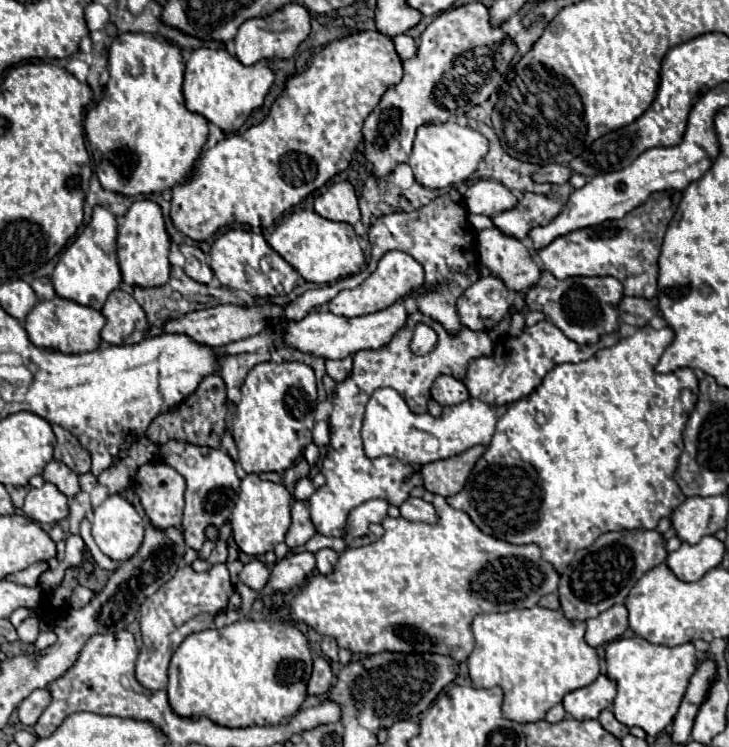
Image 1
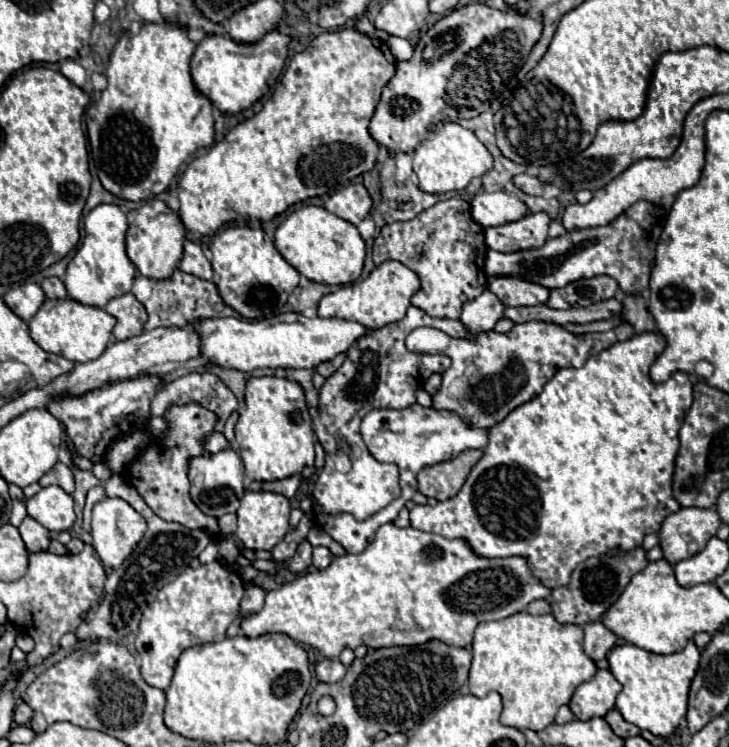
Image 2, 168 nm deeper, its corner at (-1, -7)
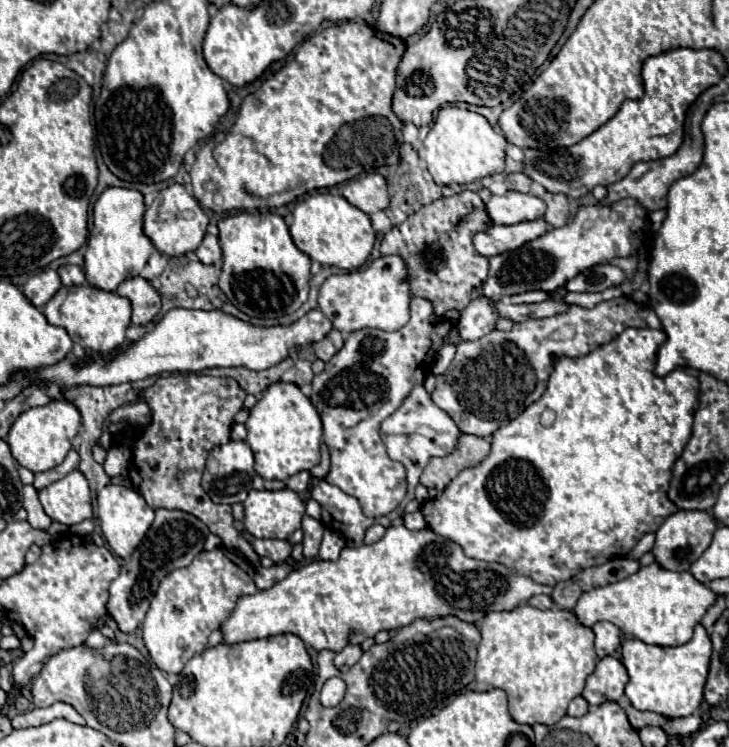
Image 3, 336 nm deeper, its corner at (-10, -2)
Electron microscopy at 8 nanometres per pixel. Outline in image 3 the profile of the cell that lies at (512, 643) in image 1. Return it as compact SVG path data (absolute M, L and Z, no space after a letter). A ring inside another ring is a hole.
M523 603L515 611L489 613L481 623L481 637L483 639L479 643L479 657L475 663L477 691L489 691L493 687L503 689L509 697L509 715L517 723L557 723L567 713L569 701L581 695L585 679L591 675L591 671L595 671L599 663L599 657L593 649L593 629L579 623L575 613L557 607L543 611Z

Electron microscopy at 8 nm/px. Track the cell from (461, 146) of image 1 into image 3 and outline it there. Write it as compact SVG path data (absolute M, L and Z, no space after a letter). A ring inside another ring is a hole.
M445 105L439 111L437 121L433 123L423 143L421 159L427 163L427 171L431 173L437 185L453 185L453 183L465 185L487 175L503 173L505 145L507 145L507 139L495 133L483 115L477 115L473 111L459 109L453 105Z

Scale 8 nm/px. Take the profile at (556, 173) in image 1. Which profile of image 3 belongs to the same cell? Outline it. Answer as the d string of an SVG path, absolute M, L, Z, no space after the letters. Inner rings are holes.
M511 173L505 177L505 185L513 191L521 191L521 193L529 193L531 189L531 179L525 173Z

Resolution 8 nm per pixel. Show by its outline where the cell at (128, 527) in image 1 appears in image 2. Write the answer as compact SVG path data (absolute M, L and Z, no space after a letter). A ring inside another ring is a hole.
M104 498L92 508L92 546L98 552L104 566L118 568L130 552L136 548L136 544L142 540L146 532L144 518L122 498Z

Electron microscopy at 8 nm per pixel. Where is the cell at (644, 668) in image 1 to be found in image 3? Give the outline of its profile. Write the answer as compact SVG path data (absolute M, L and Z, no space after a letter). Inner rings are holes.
M697 625L697 633L693 635L693 639L679 647L657 647L647 645L639 639L625 639L621 649L623 665L629 671L625 695L635 709L653 711L667 719L677 719L689 717L701 705L711 657L711 641L703 625Z

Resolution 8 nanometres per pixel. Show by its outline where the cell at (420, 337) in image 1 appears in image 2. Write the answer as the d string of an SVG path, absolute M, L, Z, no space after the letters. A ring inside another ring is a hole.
M524 322L514 324L506 334L490 330L478 334L474 340L454 340L434 328L416 328L406 338L406 346L412 352L446 354L452 360L450 368L442 374L442 384L432 394L432 408L448 410L472 428L492 428L514 408L538 396L544 384L560 368L580 368L590 356L596 356L604 348L618 340L626 340L632 334L634 330L628 322L622 322L608 332L590 334L572 334L562 326L548 322Z

